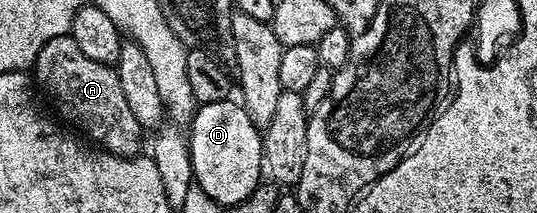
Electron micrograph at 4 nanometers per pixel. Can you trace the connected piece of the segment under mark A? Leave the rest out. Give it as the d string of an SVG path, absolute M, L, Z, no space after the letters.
M71 34L59 35L42 45L34 64L34 79L39 90L48 94L57 113L66 122L73 123L81 131L81 136L89 135L93 139L89 140L97 148L120 155L123 159L141 154L142 128L138 125L138 117L134 117L130 104L126 102L122 85L118 85L115 66L86 57Z

